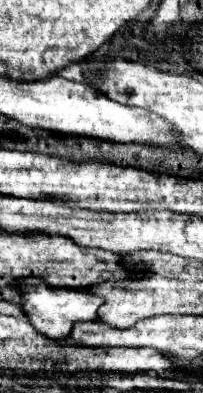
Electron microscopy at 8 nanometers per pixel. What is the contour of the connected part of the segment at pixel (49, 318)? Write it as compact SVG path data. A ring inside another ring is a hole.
M22 279L16 281L18 291L22 293L22 309L24 313L28 313L32 327L48 337L48 339L66 339L72 325L76 321L96 321L98 319L98 307L104 303L100 297L94 297L88 291L76 291L76 289L58 289L58 287L48 287L42 281L36 281L36 285L32 285L30 281Z

